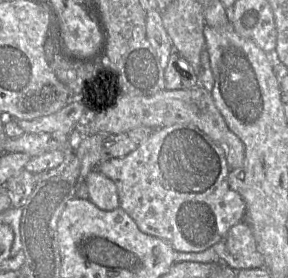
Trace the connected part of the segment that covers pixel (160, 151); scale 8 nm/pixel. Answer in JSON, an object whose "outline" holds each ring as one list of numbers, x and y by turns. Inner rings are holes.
{"outline":[[180,123,172,126,155,129,154,132,143,141,137,149,122,158,113,158,101,162,97,169,114,181,117,186,120,207,124,209,136,222,139,229,149,235,161,238,168,242,177,252,202,252,218,243,228,232,228,230,240,221,244,221,245,202,236,191,232,190,228,183,229,166,226,158,226,150,223,146,215,142,197,126,191,123]]}

